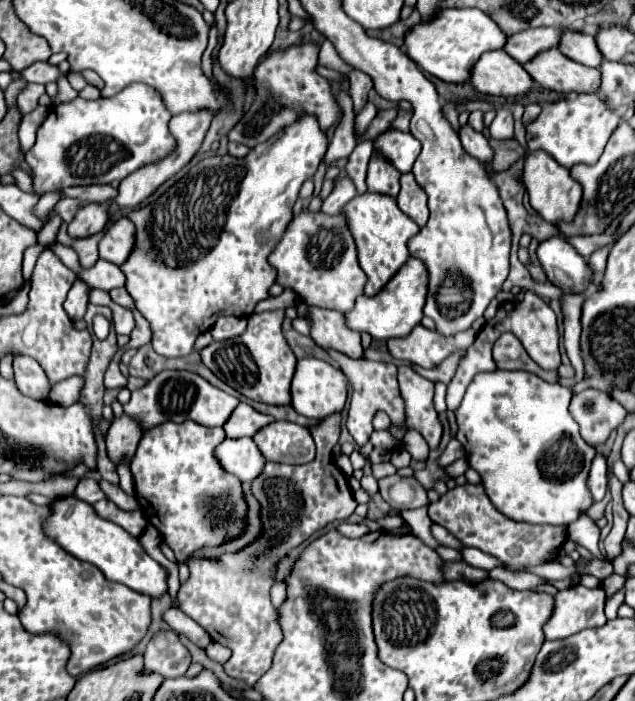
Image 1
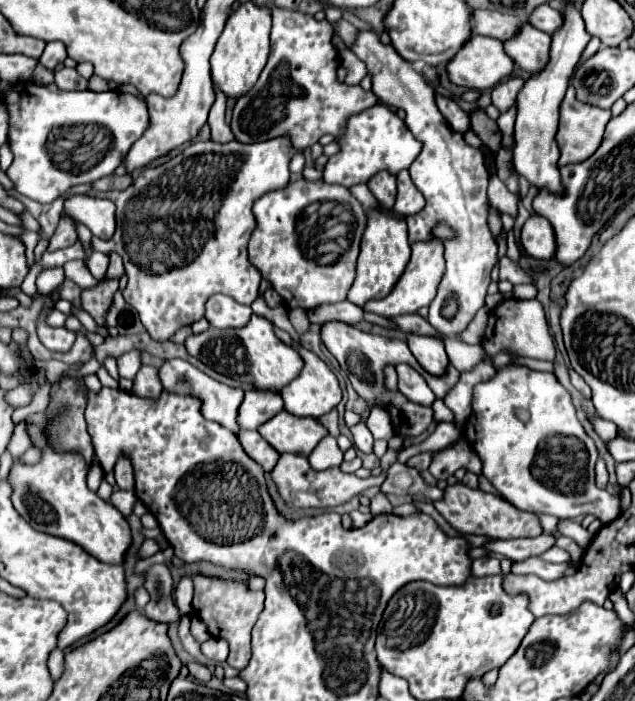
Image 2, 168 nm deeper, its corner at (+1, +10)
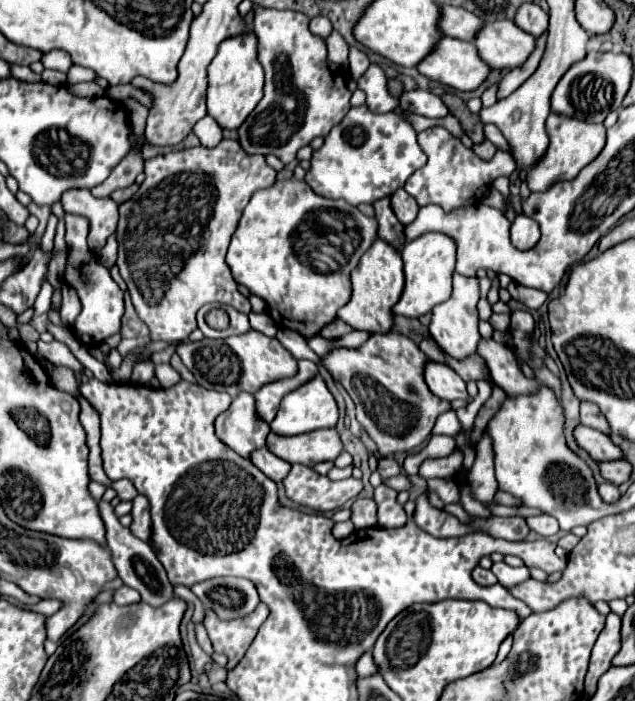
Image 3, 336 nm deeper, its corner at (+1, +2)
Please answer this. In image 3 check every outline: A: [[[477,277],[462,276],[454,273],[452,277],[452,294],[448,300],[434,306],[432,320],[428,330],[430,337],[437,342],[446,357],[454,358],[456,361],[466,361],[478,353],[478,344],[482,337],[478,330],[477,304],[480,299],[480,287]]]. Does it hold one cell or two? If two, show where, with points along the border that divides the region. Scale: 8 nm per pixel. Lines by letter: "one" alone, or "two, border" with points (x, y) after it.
A: one

